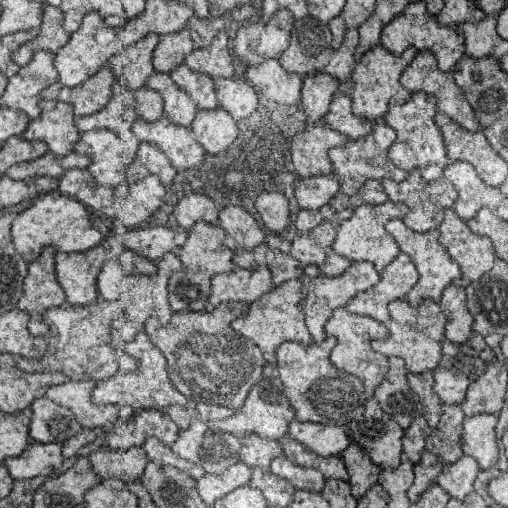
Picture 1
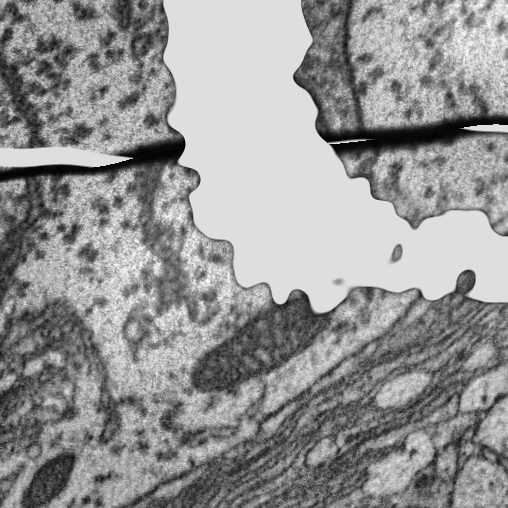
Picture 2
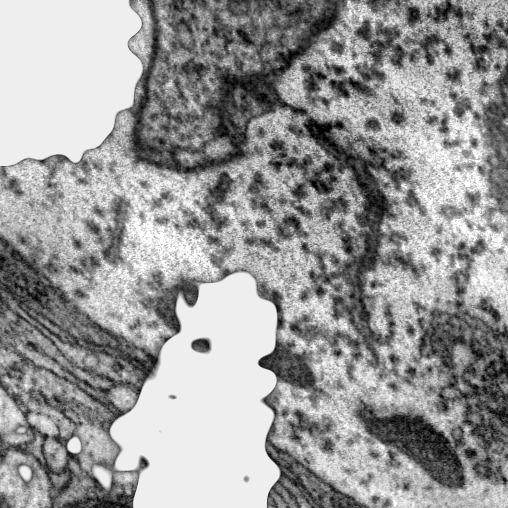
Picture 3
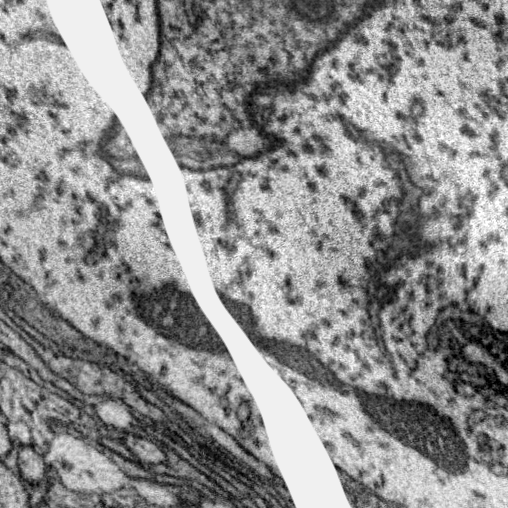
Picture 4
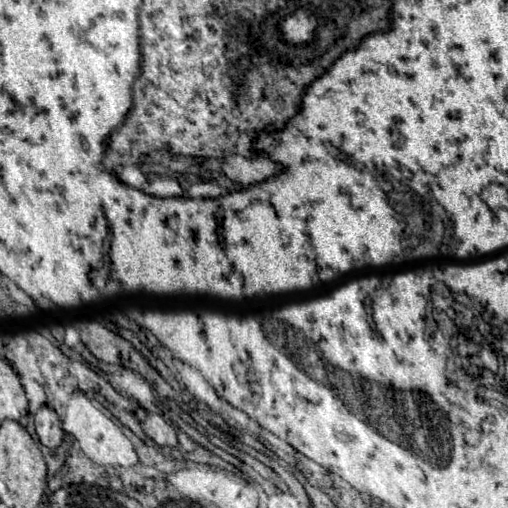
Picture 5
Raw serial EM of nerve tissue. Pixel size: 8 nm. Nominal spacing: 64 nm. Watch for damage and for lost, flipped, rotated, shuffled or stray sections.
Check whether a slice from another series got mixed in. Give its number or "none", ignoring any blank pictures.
1

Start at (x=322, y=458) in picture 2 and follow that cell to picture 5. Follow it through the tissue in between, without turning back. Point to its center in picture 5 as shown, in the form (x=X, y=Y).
(x=158, y=430)

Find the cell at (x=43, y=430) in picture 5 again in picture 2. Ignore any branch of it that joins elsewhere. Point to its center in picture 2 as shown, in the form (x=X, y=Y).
(x=445, y=465)

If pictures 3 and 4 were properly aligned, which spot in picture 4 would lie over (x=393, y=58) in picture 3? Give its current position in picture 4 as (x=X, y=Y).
(x=410, y=49)

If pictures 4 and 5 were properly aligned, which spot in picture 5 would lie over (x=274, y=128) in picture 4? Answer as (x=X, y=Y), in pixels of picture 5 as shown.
(x=259, y=154)

